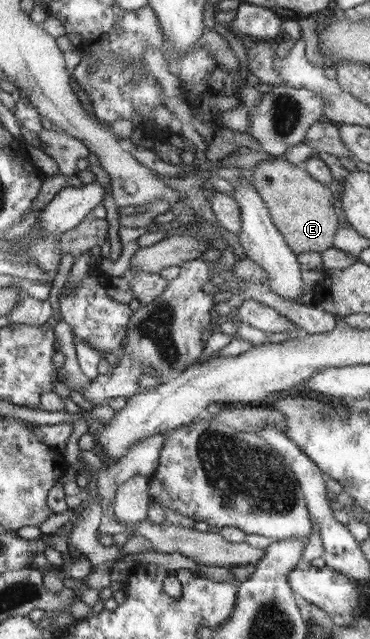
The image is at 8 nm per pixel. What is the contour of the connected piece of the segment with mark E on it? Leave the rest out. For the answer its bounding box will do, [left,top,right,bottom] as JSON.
[253,159,338,253]

